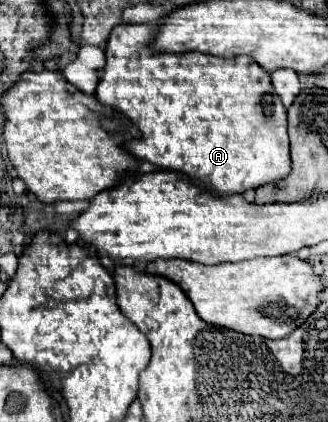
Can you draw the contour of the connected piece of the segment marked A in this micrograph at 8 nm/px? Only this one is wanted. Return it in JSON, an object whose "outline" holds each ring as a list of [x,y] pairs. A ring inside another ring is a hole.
{"outline":[[[119,23],[107,41],[107,65],[95,97],[131,119],[143,133],[141,139],[125,143],[135,157],[157,167],[181,171],[201,181],[217,195],[243,193],[287,177],[291,171],[287,111],[271,85],[271,77],[251,57],[211,57],[199,51],[159,53],[151,45],[161,23]]]}

